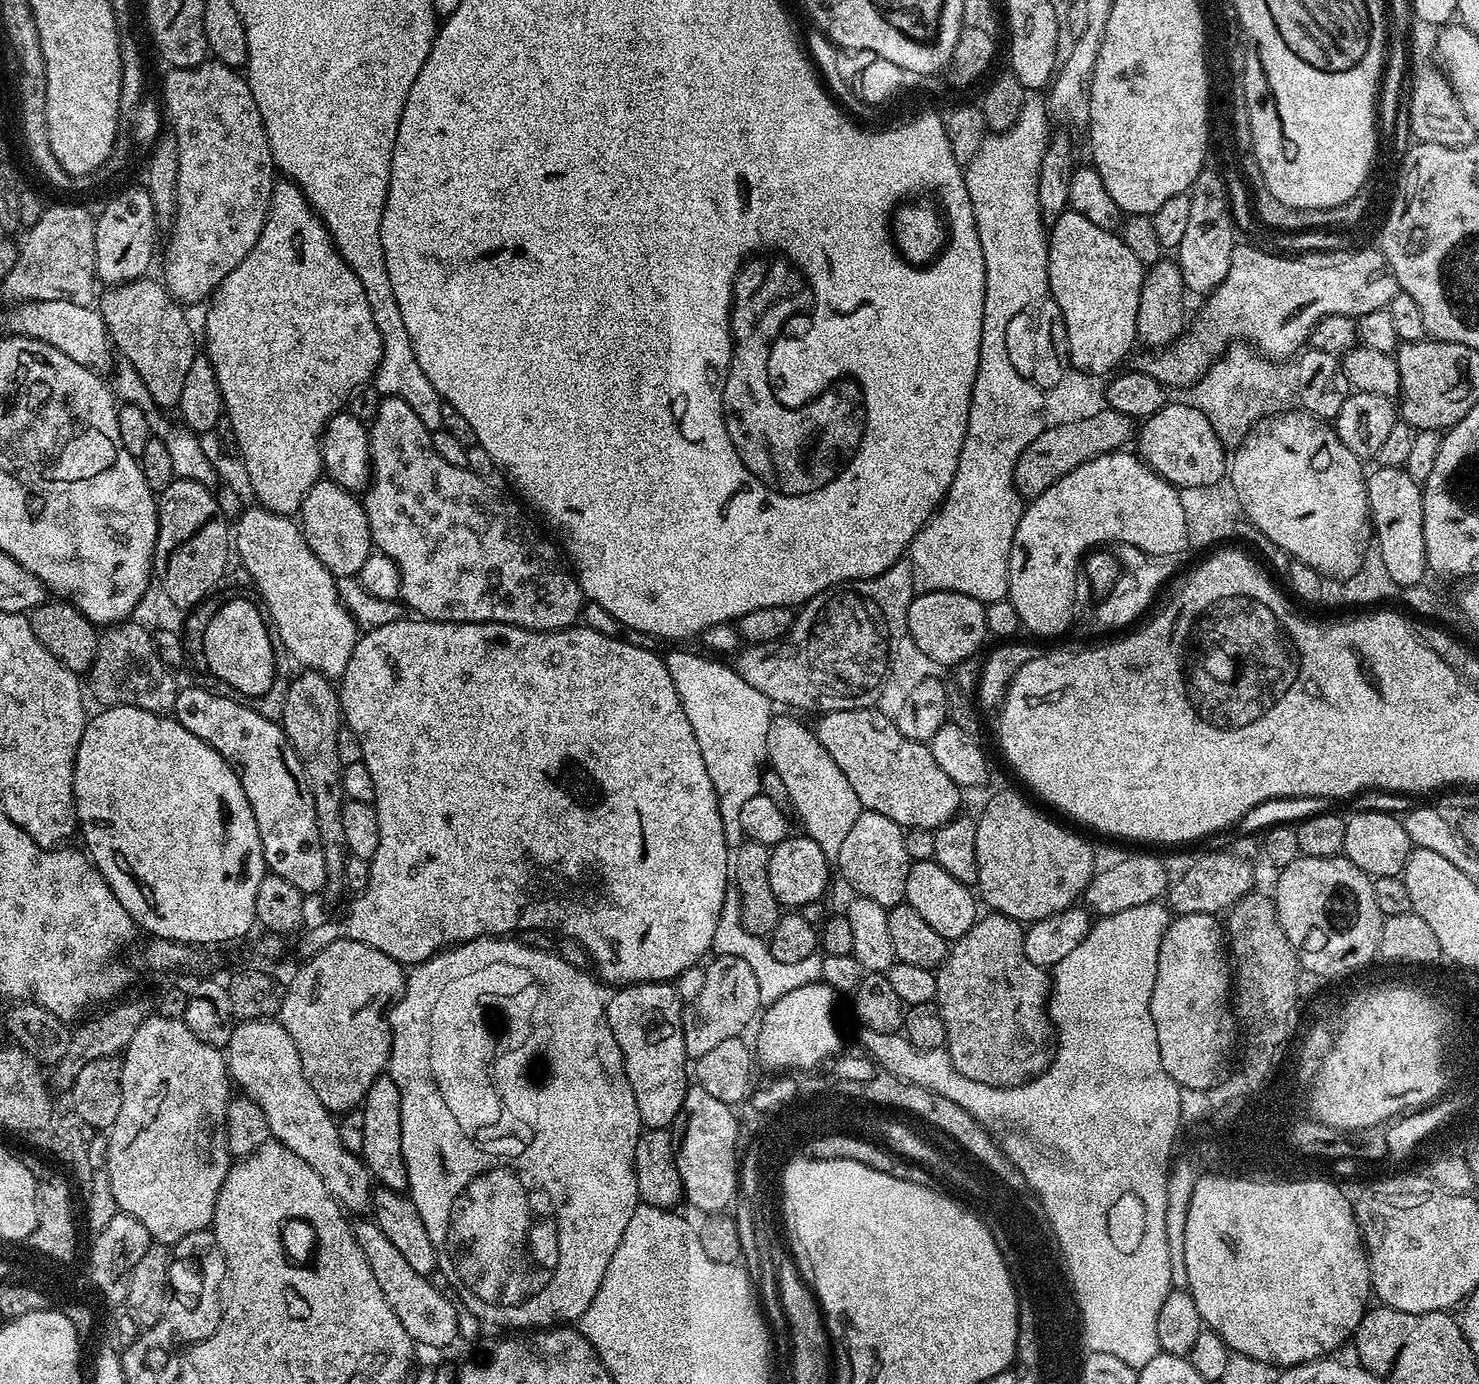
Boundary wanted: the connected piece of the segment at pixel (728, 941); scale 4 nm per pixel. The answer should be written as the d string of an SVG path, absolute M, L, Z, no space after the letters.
M729 890L724 895L722 914L718 918L718 930L714 930L711 951L717 956L733 956L742 958L742 962L750 962L750 970L754 970L754 978L758 978L758 994L761 1005L773 1004L782 994L794 990L798 986L815 984L821 979L824 956L814 951L808 958L797 963L778 962L771 953L769 945L763 939L742 926L742 910L740 909L740 893Z

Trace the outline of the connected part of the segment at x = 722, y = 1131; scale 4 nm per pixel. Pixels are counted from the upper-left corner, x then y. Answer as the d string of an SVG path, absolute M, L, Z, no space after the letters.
M689 1087L686 1098L676 1115L680 1136L675 1141L676 1169L684 1184L684 1200L692 1203L701 1214L723 1213L727 1204L738 1196L738 1166L734 1162L732 1140L737 1137L737 1113L733 1105L718 1102L708 1091Z

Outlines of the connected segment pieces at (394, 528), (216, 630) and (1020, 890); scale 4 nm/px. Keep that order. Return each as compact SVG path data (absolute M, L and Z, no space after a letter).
M385 396L379 401L381 404L376 408L376 417L367 429L368 450L372 457L372 478L363 493L362 503L366 510L366 518L370 522L370 534L373 545L379 551L388 555L400 571L400 593L399 599L405 605L413 608L417 617L425 620L441 620L442 622L454 622L455 624L513 624L519 628L529 628L535 632L556 632L559 628L571 628L581 619L586 597L575 575L566 567L561 553L552 549L548 540L540 537L540 532L528 521L528 516L508 496L503 496L491 483L491 479L472 473L467 467L450 466L446 458L438 455L434 450L432 432L414 414L413 408L402 398Z
M225 599L214 618L210 618L204 635L207 671L234 686L234 690L238 690L244 698L266 695L272 690L278 675L276 652L272 649L274 636L265 613L257 608L248 600Z
M1000 792L978 812L978 892L991 911L1031 922L1073 907L1094 875L1093 845L1055 824L1016 792Z

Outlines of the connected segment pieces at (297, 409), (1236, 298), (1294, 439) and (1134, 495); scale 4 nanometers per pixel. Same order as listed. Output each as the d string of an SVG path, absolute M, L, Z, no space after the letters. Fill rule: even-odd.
M284 178L272 185L272 201L268 207L268 217L262 226L262 234L258 238L258 242L254 242L254 250L250 250L250 254L246 254L246 258L242 258L242 262L238 262L238 266L234 266L234 270L230 270L230 274L226 274L224 281L221 282L215 292L212 293L210 303L207 307L208 306L208 317L204 320L204 336L202 332L202 344L203 347L204 344L208 347L208 349L206 349L206 355L214 366L214 374L218 378L218 386L222 390L226 418L230 422L230 426L234 426L238 456L244 459L244 472L248 475L248 484L252 487L253 494L256 495L255 503L259 505L259 507L268 508L271 512L276 512L280 516L292 516L293 514L299 513L301 502L306 498L308 491L316 485L317 480L321 479L322 473L324 472L324 459L320 453L320 441L324 435L325 428L328 427L328 421L347 405L344 403L351 398L352 391L354 391L355 388L362 387L367 380L369 383L369 381L375 377L376 368L380 365L380 359L382 358L382 334L378 334L378 326L374 326L374 314L370 314L370 302L366 302L366 290L362 290L362 282L358 282L358 274L356 271L340 257L339 252L336 250L336 243L332 241L332 236L328 232L328 227L320 221L320 217L317 216L312 205L309 204L306 197L300 193L300 187L293 184L291 180Z
M1244 242L1237 243L1230 270L1226 278L1213 292L1207 293L1208 300L1208 336L1202 329L1196 328L1185 331L1184 335L1174 344L1169 344L1163 350L1148 350L1143 354L1139 371L1150 374L1159 384L1176 386L1185 384L1191 386L1204 375L1209 365L1212 364L1215 354L1225 351L1229 342L1239 338L1244 342L1251 342L1257 353L1271 358L1276 362L1284 362L1284 359L1295 357L1305 347L1309 332L1319 320L1332 314L1342 314L1358 318L1362 314L1370 314L1370 310L1387 308L1389 302L1401 292L1400 283L1396 281L1396 275L1384 259L1383 252L1375 247L1364 248L1361 252L1352 252L1345 260L1337 264L1307 264L1307 259L1289 258L1284 254L1271 256L1260 248L1251 248Z
M1281 410L1275 416L1263 416L1249 432L1240 439L1240 444L1234 449L1230 456L1230 481L1238 494L1240 508L1246 519L1265 535L1270 542L1276 544L1282 550L1288 552L1292 560L1300 560L1306 566L1310 566L1321 577L1332 582L1348 581L1352 575L1359 570L1363 564L1363 558L1374 540L1374 529L1372 526L1372 515L1368 509L1368 481L1366 479L1366 468L1363 468L1361 457L1354 455L1338 438L1335 427L1325 422L1319 416L1311 416L1303 410Z
M1121 450L1119 452L1107 452L1098 458L1094 458L1090 462L1082 462L1082 466L1078 466L1078 470L1070 470L1070 474L1066 474L1066 478L1062 478L1058 482L1054 482L1054 486L1050 486L1050 490L1046 490L1042 495L1035 497L1025 507L1022 518L1018 522L1018 530L1014 530L1014 542L1010 550L1010 558L1008 559L1008 594L1007 599L1012 601L1014 610L1018 610L1018 618L1021 625L1025 629L1029 628L1036 636L1060 636L1064 631L1069 631L1073 624L1068 620L1068 608L1070 606L1070 597L1072 590L1072 564L1076 564L1076 552L1080 552L1080 548L1084 548L1084 544L1092 544L1095 541L1103 539L1117 539L1125 542L1134 542L1134 546L1143 546L1151 548L1152 552L1175 552L1176 548L1181 546L1189 546L1188 530L1186 522L1186 510L1183 509L1180 501L1180 493L1175 484L1171 484L1154 471L1151 466L1144 463L1139 455L1133 454L1131 451ZM1100 512L1124 512L1124 516L1100 516Z

